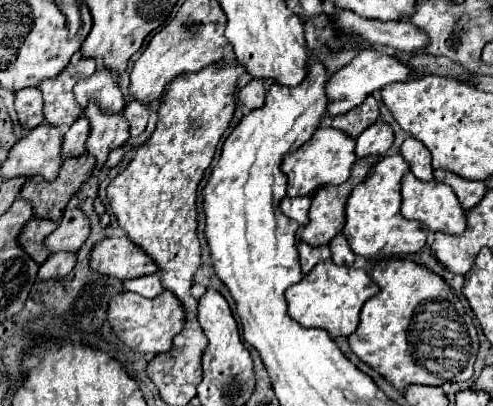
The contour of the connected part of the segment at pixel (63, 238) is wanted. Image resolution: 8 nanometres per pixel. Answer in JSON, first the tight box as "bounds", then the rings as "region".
{"bounds":[45,208,89,254],"region":[[[67,208],[57,230],[53,230],[45,238],[45,248],[49,250],[49,254],[77,252],[87,236],[89,236],[87,216],[79,208]]]}

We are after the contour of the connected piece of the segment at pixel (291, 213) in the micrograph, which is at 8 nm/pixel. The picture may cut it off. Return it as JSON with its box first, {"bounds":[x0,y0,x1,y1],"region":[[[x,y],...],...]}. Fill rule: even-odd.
{"bounds":[281,128,355,224],"region":[[[319,128],[309,142],[305,142],[299,150],[289,152],[281,164],[283,172],[287,174],[287,196],[281,200],[281,210],[295,222],[305,224],[311,206],[309,194],[313,194],[317,188],[327,184],[343,184],[349,178],[351,166],[355,162],[353,150],[355,150],[355,138],[335,128]],[[293,196],[301,196],[301,198],[293,198]]]}

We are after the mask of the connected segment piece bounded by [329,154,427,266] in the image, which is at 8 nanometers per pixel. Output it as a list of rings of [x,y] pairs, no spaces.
[[[401,154],[383,156],[371,168],[365,182],[357,184],[357,188],[351,192],[351,196],[345,204],[345,226],[343,226],[345,236],[337,234],[329,244],[335,264],[353,266],[355,254],[363,256],[363,258],[389,258],[389,256],[413,254],[423,248],[425,238],[427,238],[427,228],[421,222],[413,222],[413,220],[403,218],[399,212],[399,208],[401,208],[401,182],[403,182],[405,174],[409,174],[409,170],[411,168]]]

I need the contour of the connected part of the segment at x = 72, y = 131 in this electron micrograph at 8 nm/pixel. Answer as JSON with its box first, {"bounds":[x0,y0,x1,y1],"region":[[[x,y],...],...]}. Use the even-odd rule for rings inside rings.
{"bounds":[61,118,87,158],"region":[[[77,118],[63,136],[61,156],[63,158],[81,156],[81,148],[85,148],[85,140],[87,140],[87,118]]]}

